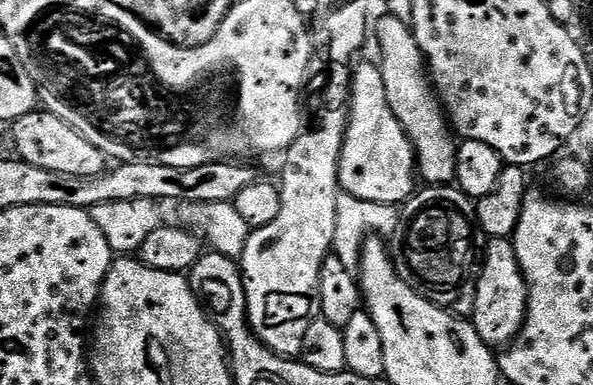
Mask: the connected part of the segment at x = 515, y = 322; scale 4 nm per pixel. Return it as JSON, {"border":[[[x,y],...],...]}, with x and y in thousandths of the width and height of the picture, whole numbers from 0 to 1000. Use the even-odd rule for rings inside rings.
{"border":[[[857,618],[823,621],[815,639],[811,714],[804,730],[801,790],[794,818],[798,849],[826,901],[857,901],[885,836],[890,787],[885,717],[879,704],[863,626]]]}

